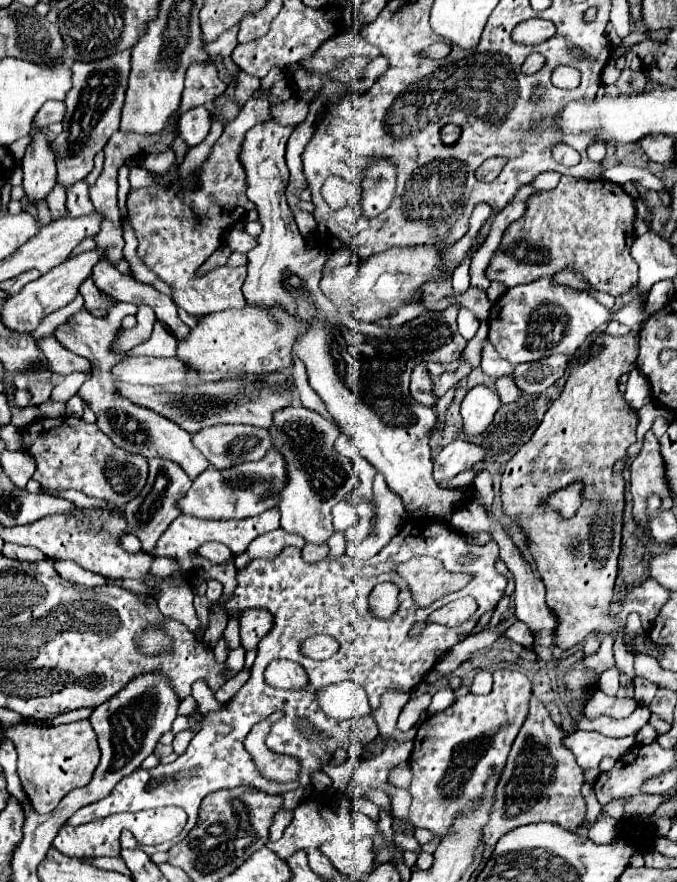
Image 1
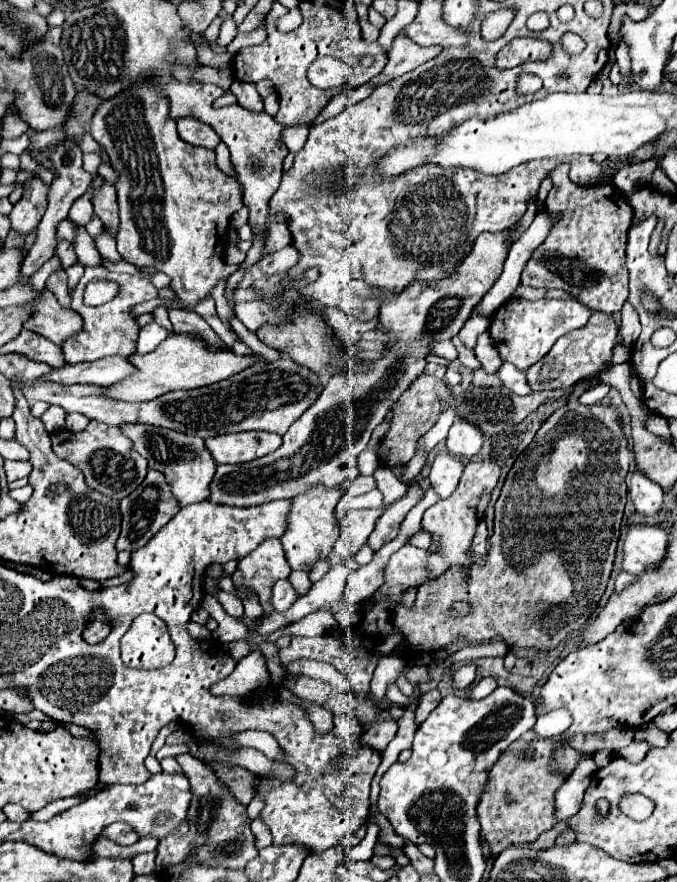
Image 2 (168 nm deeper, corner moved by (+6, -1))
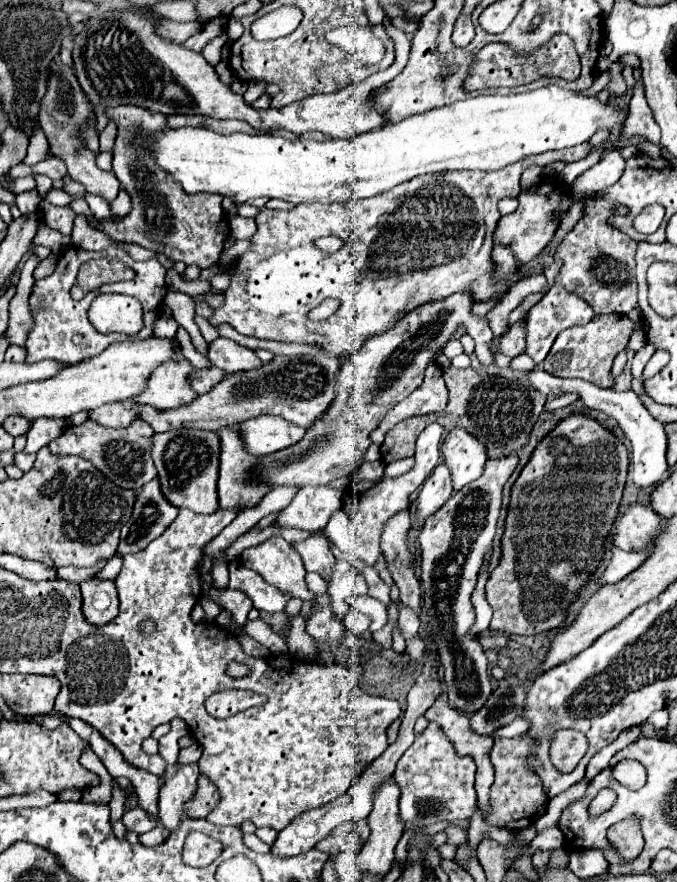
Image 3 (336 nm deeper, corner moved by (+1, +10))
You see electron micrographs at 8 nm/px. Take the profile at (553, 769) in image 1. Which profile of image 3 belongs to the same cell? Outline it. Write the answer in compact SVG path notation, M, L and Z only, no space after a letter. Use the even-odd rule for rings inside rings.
M528 736L494 738L494 746L490 750L490 762L494 766L496 778L490 788L490 814L486 816L488 824L508 830L522 830L534 824L546 812L548 796L542 788L542 782L526 768L528 762L526 756L530 750L532 750L532 740Z

